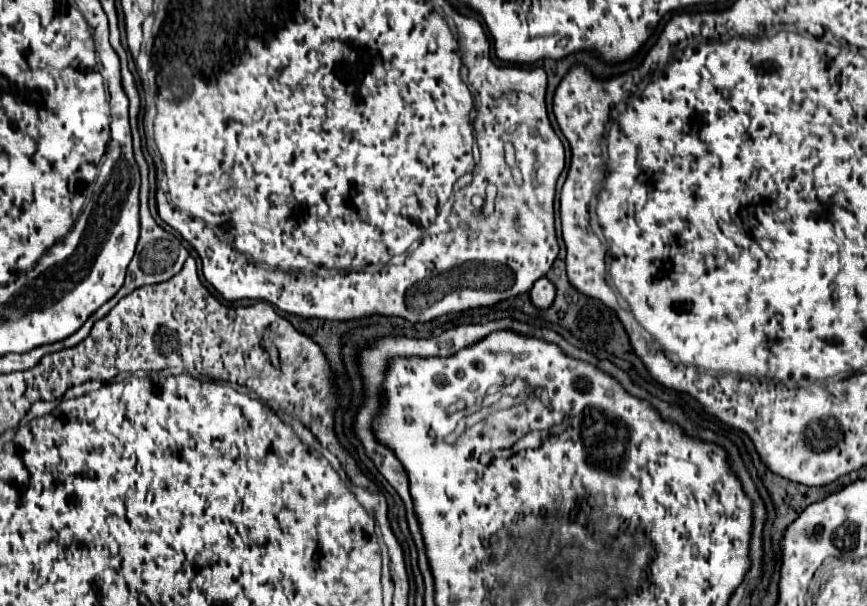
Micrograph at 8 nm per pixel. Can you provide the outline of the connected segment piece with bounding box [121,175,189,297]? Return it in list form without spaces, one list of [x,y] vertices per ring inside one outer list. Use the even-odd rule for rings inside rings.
[[[143,175],[143,183],[141,183],[141,239],[137,243],[137,251],[135,257],[127,269],[127,279],[125,285],[121,287],[123,297],[129,295],[133,289],[143,287],[143,285],[151,285],[151,283],[163,283],[167,279],[171,279],[173,275],[177,275],[185,263],[185,259],[189,257],[189,251],[185,249],[185,245],[169,231],[165,231],[163,227],[159,227],[155,223],[155,219],[151,217],[149,211],[149,175]]]

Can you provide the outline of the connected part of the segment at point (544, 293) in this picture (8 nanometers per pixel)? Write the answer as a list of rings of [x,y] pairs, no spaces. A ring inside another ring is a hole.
[[[541,277],[531,289],[531,301],[537,307],[545,309],[545,307],[549,307],[553,303],[553,299],[555,299],[555,285],[547,277]]]

